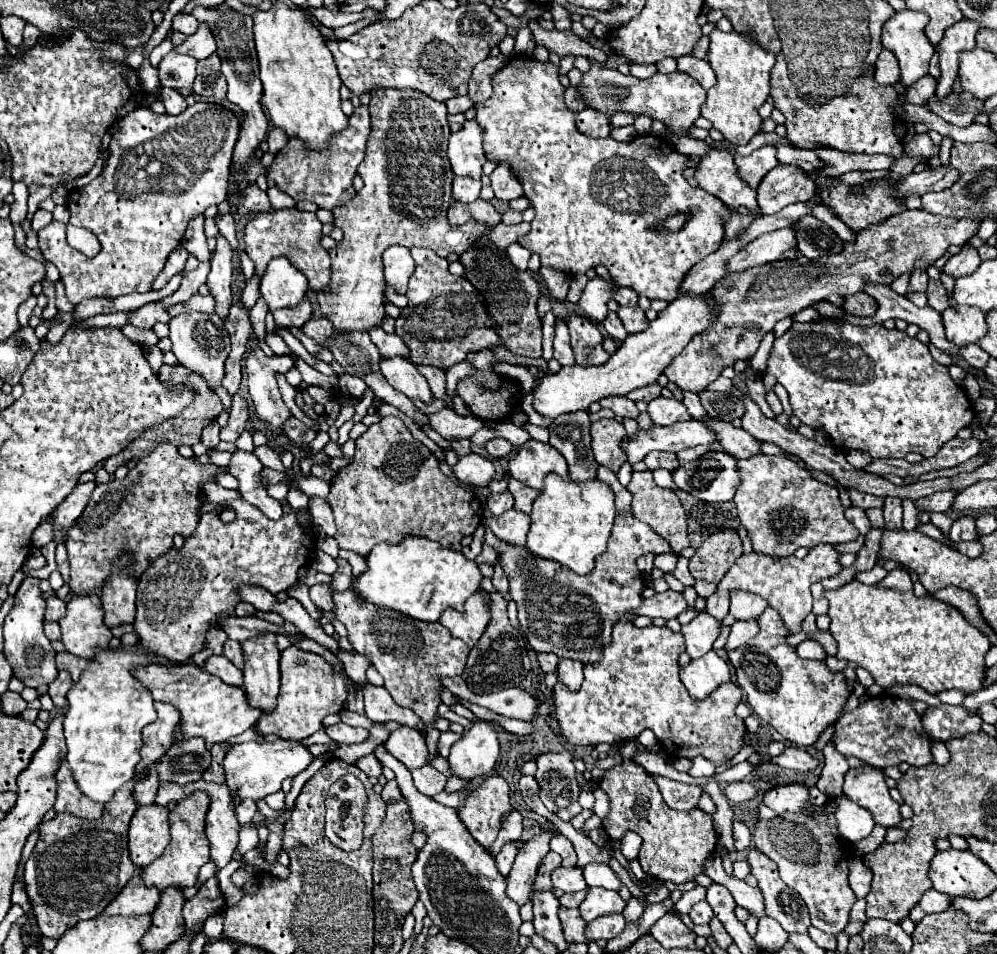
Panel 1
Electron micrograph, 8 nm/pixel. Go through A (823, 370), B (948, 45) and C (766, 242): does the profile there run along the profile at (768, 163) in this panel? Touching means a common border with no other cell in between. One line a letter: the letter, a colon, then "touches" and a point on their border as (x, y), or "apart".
A: apart
B: apart
C: apart

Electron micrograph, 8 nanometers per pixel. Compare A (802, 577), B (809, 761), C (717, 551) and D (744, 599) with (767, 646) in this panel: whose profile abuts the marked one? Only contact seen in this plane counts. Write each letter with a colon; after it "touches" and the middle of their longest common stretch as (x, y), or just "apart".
A: touches (781, 618)
B: touches (795, 745)
C: apart
D: touches (764, 611)

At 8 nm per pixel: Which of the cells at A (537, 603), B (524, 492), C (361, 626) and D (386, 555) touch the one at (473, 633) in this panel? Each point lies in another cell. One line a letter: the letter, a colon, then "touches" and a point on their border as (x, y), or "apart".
A: apart
B: apart
C: touches (454, 636)
D: touches (463, 605)

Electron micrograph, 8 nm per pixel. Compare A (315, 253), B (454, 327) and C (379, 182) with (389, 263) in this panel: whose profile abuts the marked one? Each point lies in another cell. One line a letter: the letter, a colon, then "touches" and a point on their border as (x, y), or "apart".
A: apart
B: touches (412, 271)
C: touches (381, 259)

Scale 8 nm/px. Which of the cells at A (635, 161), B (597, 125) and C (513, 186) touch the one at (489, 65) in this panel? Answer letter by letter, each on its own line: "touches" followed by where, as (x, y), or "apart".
A: touches (491, 84)
B: apart
C: apart

